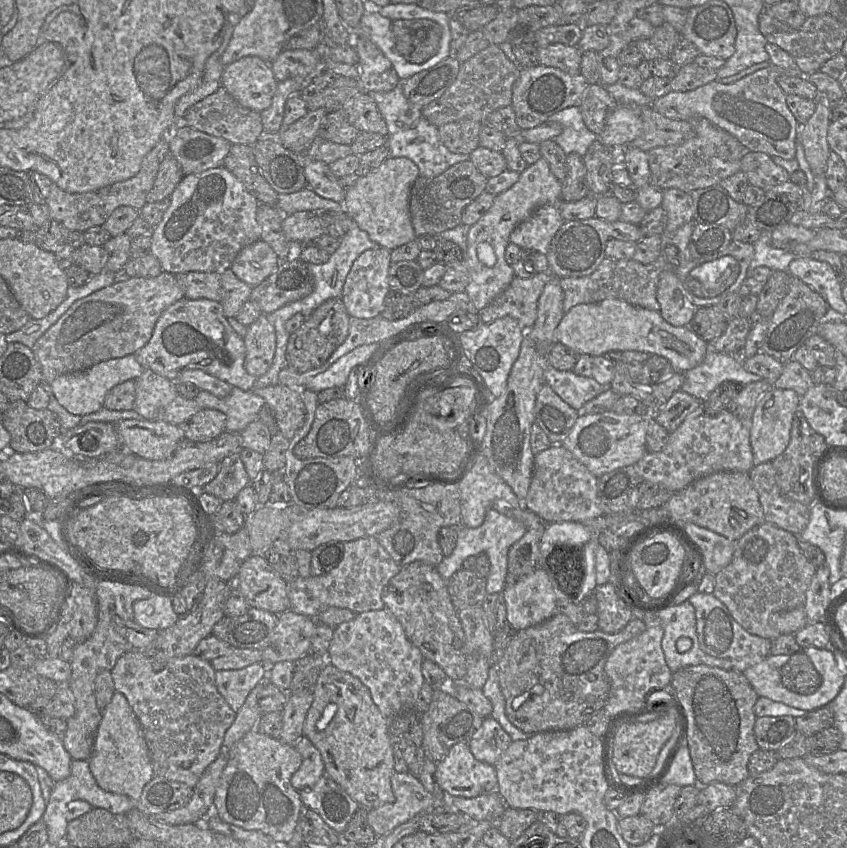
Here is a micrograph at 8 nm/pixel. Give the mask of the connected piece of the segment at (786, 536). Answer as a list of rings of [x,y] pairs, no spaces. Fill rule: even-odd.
[[[764,522],[736,540],[730,564],[714,576],[713,595],[726,606],[733,619],[748,633],[772,641],[782,634],[770,626],[770,615],[804,607],[806,591],[815,572],[816,568],[801,551],[796,535]]]

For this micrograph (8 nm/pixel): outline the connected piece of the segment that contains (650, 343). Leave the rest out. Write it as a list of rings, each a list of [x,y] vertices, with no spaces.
[[[610,298],[596,303],[579,304],[564,314],[555,329],[555,341],[577,354],[603,356],[613,350],[636,350],[666,358],[674,372],[684,373],[699,365],[707,351],[708,343],[690,327],[675,327],[664,320],[660,312]]]

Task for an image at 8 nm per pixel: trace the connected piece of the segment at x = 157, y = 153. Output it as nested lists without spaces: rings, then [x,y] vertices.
[[[166,135],[145,155],[141,168],[136,175],[94,191],[70,193],[62,190],[53,182],[49,196],[46,199],[50,219],[61,222],[68,230],[84,232],[90,227],[102,226],[111,213],[119,206],[131,206],[136,210],[140,210],[146,204],[146,196],[153,186],[159,165],[168,153],[169,145],[168,136]]]

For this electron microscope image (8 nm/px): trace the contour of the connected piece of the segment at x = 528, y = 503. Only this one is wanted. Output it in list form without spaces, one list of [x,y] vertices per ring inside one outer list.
[[[553,444],[534,457],[531,484],[523,506],[545,523],[585,521],[604,514],[597,490],[598,478],[562,444]]]

